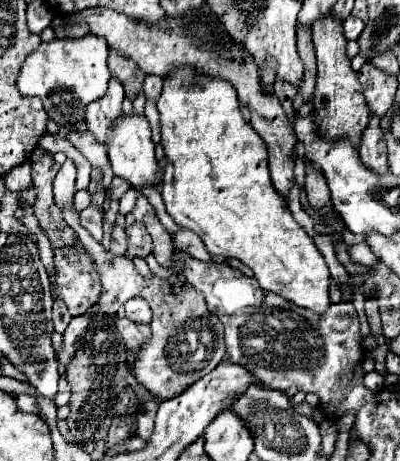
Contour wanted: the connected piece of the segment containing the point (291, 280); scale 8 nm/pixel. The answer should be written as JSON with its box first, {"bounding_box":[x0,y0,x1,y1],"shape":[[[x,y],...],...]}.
{"bounding_box":[157,71,331,313],"shape":[[[173,71],[173,75],[169,75],[169,79],[163,79],[163,91],[161,97],[157,99],[157,111],[159,111],[159,127],[161,127],[161,145],[165,151],[165,167],[163,167],[163,187],[161,187],[161,195],[163,195],[163,203],[167,207],[167,213],[175,219],[177,225],[193,229],[205,243],[205,247],[211,251],[211,255],[223,255],[223,257],[235,257],[239,261],[243,261],[247,267],[253,269],[255,279],[259,281],[259,285],[265,291],[277,293],[281,297],[285,297],[287,301],[311,309],[315,313],[327,311],[327,307],[331,305],[329,299],[329,269],[321,257],[321,253],[317,251],[313,239],[303,231],[303,227],[293,219],[287,201],[283,199],[283,195],[279,195],[271,183],[269,177],[269,169],[267,169],[267,147],[263,143],[263,139],[253,131],[253,127],[243,119],[241,109],[239,109],[239,99],[237,93],[233,91],[231,83],[225,83],[225,79],[213,79],[209,75],[205,75],[205,79],[189,79],[189,71]]]}

